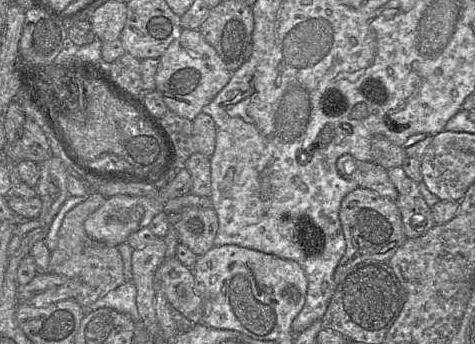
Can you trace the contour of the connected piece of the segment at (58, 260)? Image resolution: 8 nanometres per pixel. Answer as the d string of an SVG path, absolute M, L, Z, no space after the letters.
M90 192L86 200L76 205L64 217L58 233L58 243L51 251L47 273L79 279L80 287L74 300L82 307L116 289L127 279L123 272L123 262L117 246L92 239L85 231L86 219L105 202L106 197L98 192Z

